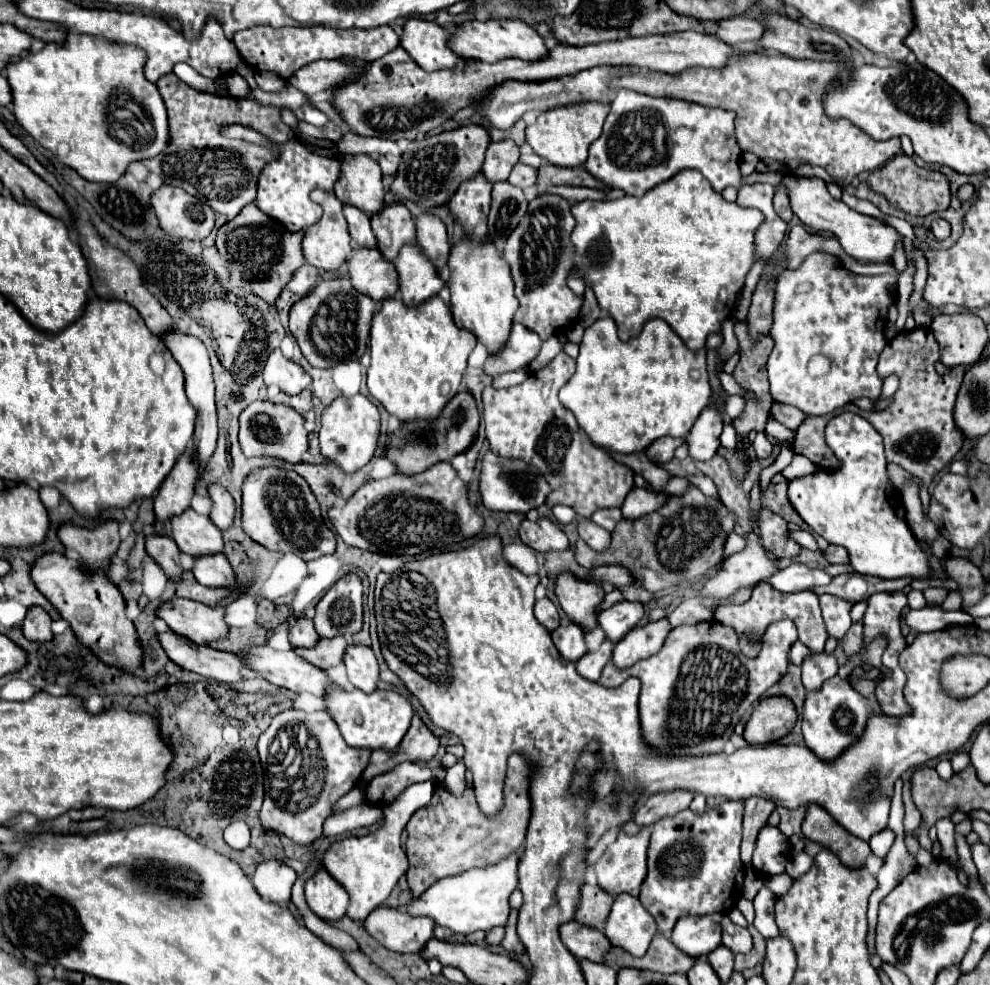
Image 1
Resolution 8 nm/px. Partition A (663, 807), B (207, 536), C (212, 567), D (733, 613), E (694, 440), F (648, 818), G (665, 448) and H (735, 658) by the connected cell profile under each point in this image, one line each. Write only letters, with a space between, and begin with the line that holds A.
A F
B
C
D
E
G
H

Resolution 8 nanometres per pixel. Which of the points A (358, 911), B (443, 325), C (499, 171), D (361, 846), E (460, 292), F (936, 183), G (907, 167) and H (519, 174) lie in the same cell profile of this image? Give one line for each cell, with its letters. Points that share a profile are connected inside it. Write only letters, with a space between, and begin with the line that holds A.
A D
B
C
E
F G
H

